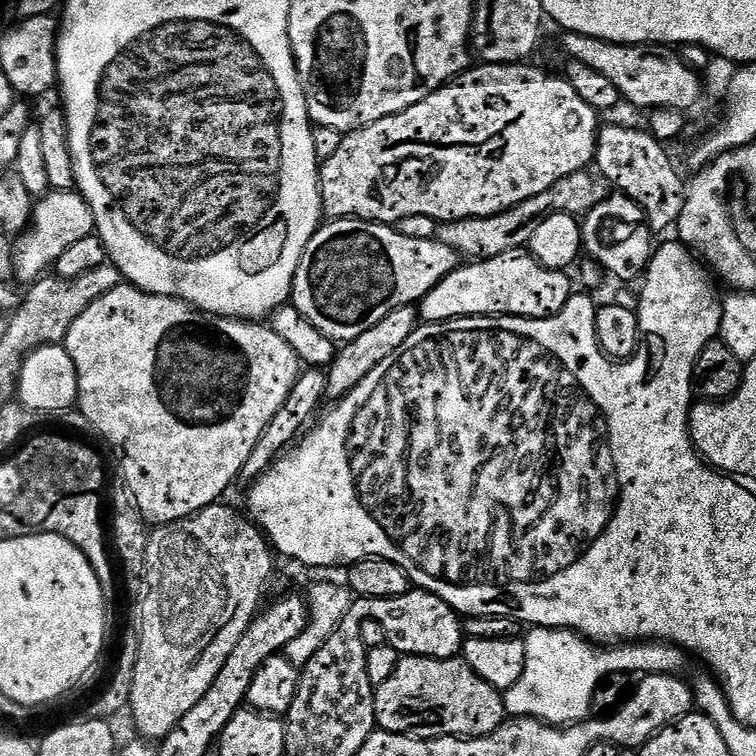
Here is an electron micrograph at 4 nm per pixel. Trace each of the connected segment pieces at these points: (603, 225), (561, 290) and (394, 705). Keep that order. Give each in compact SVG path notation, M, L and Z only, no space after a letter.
M612 194L585 212L580 226L580 239L585 253L599 264L605 273L617 276L620 282L632 282L643 277L654 255L653 237L642 219L642 213L627 196Z
M517 250L498 254L498 258L490 258L479 262L468 262L456 268L430 294L426 294L418 305L418 316L426 324L442 324L446 320L459 320L461 316L524 316L528 320L544 320L560 312L566 306L574 288L563 271L555 268L544 268L537 263L527 251Z
M401 656L394 674L375 689L376 722L381 732L414 736L418 740L435 740L437 736L454 736L457 740L477 740L494 734L505 723L504 697L501 689L490 686L462 658L439 660L425 656Z

